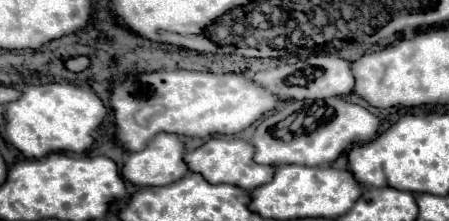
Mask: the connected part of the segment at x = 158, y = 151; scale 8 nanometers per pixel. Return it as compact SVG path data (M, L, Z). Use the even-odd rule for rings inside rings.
M159 133L145 149L131 153L121 169L123 177L139 187L163 187L187 175L183 143L177 135Z

